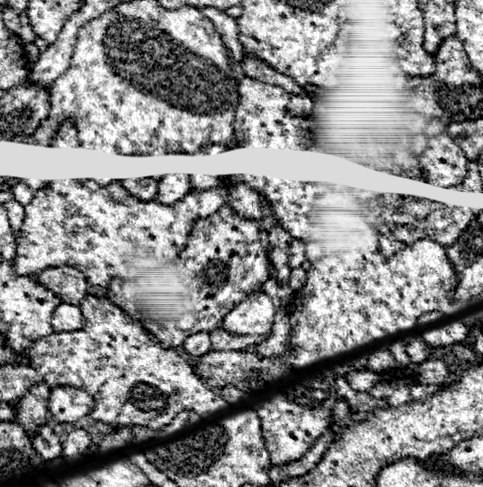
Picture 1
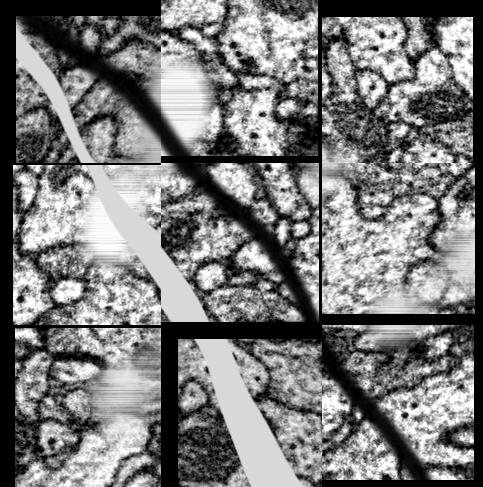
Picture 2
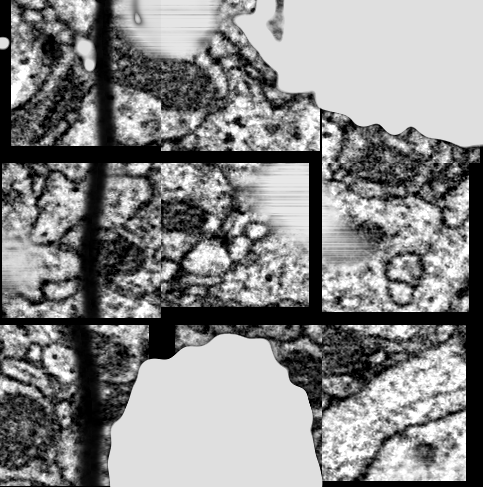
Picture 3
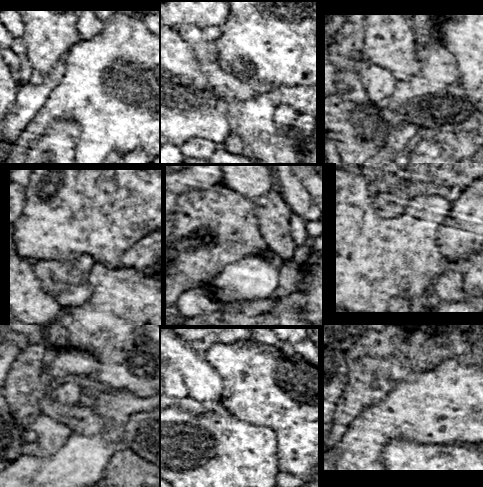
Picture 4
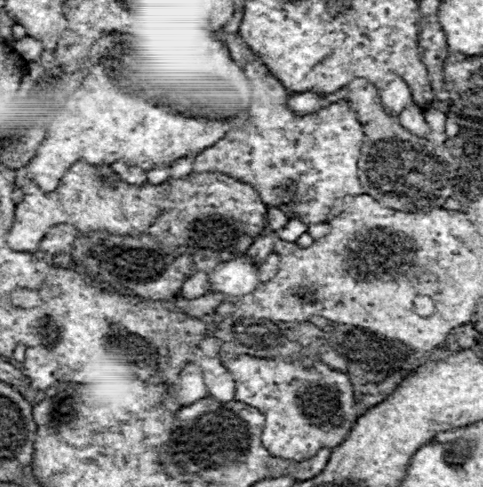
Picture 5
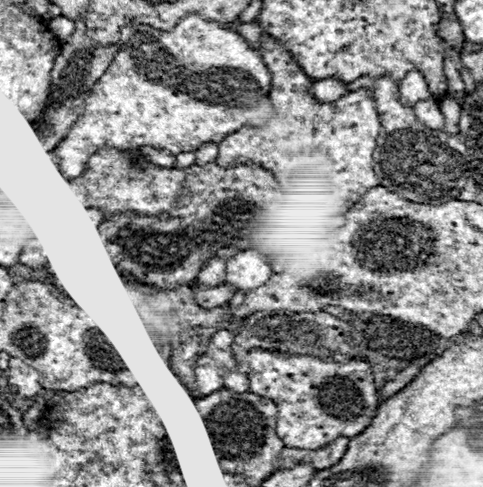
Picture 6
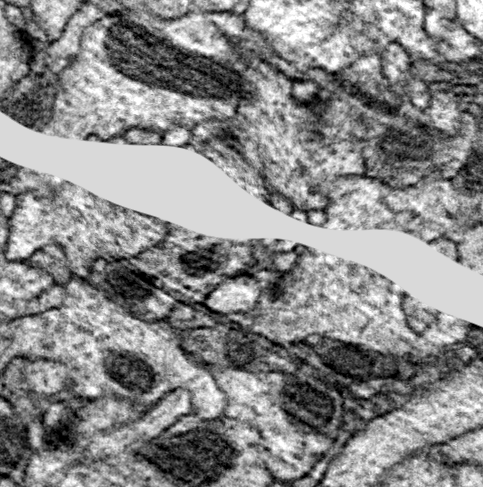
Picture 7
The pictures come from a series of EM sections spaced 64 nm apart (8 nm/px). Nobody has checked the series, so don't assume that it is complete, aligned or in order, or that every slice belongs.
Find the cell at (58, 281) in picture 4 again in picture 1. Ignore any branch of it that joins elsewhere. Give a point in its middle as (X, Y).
(70, 284)

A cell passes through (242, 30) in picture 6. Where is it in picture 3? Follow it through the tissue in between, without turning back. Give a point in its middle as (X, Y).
(219, 44)

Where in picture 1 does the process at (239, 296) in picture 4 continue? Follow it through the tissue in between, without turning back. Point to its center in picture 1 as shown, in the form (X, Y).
(256, 314)

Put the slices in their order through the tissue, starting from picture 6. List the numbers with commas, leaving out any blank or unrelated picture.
6, 5, 3, 7, 1, 2, 4

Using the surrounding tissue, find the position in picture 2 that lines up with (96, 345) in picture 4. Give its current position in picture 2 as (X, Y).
(106, 351)

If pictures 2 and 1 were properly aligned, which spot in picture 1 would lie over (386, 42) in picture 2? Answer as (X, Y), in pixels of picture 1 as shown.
(400, 24)

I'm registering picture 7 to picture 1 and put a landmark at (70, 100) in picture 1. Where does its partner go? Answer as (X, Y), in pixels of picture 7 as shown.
(73, 91)

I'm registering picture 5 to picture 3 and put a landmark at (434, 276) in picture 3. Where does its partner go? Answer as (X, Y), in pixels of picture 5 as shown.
(456, 289)

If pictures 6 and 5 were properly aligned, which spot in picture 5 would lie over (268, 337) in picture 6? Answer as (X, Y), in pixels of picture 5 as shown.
(255, 345)

